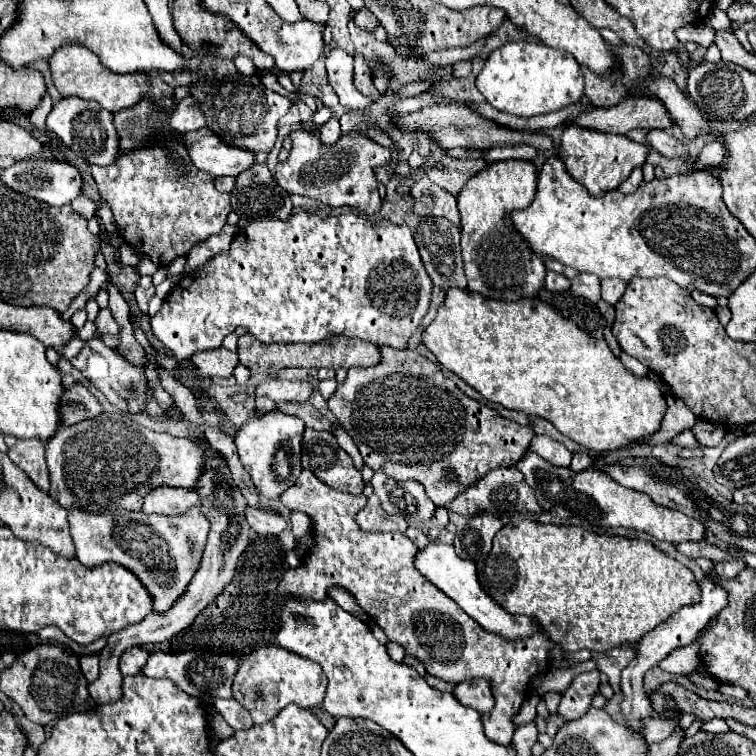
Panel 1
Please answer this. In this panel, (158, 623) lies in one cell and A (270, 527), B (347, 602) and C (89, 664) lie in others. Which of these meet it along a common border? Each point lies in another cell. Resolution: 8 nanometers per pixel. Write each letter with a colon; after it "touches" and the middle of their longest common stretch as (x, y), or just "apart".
A: touches (246, 519)
B: apart
C: touches (98, 670)

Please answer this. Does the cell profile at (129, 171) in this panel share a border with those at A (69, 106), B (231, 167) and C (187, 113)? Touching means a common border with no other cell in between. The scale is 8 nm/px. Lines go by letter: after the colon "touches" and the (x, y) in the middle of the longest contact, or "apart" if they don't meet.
A: touches (106, 165)
B: touches (193, 163)
C: touches (170, 122)

